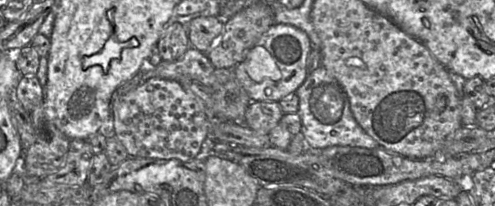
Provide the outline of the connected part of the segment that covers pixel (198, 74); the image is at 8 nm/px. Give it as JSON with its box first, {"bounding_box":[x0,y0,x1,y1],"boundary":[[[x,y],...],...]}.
{"bounding_box":[140,47,215,86],"boundary":[[[190,47],[183,57],[173,62],[162,60],[158,66],[153,67],[146,58],[143,63],[140,71],[144,73],[144,81],[157,77],[178,82],[181,78],[193,78],[206,86],[215,82],[215,68],[206,52],[200,52],[194,47]]]}

